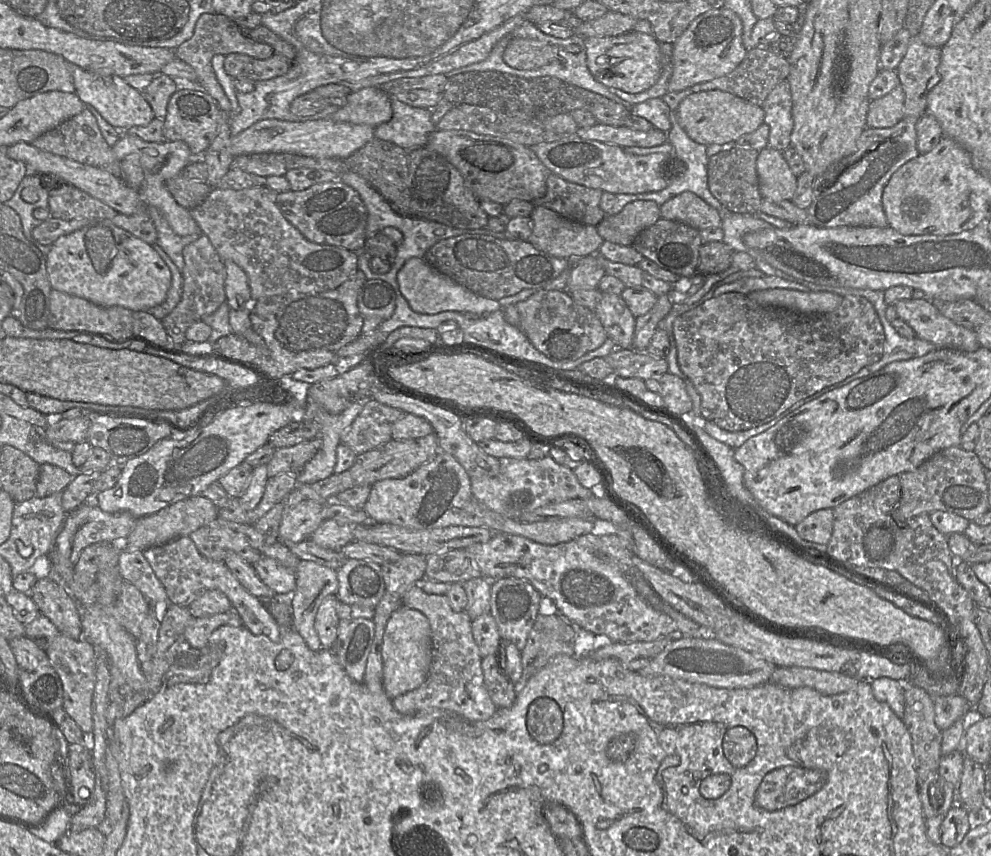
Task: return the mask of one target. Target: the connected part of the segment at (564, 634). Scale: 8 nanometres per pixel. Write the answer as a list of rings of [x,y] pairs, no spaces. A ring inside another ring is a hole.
[[[559,613],[539,614],[522,650],[523,671],[516,696],[527,680],[558,655],[575,655],[575,629]]]

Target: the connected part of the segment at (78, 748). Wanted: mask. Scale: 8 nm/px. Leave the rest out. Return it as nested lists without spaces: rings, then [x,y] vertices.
[[[85,744],[68,746],[68,767],[72,794],[70,802],[83,807],[92,800],[95,787],[92,755]]]

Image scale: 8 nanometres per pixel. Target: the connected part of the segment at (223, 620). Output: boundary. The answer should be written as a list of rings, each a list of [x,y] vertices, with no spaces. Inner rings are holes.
[[[234,609],[205,618],[193,618],[184,631],[186,647],[203,649],[208,644],[212,632],[223,625],[239,627],[243,626],[243,621]]]

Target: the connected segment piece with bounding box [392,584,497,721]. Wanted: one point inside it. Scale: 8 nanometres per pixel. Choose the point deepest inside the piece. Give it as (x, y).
(455, 683)

